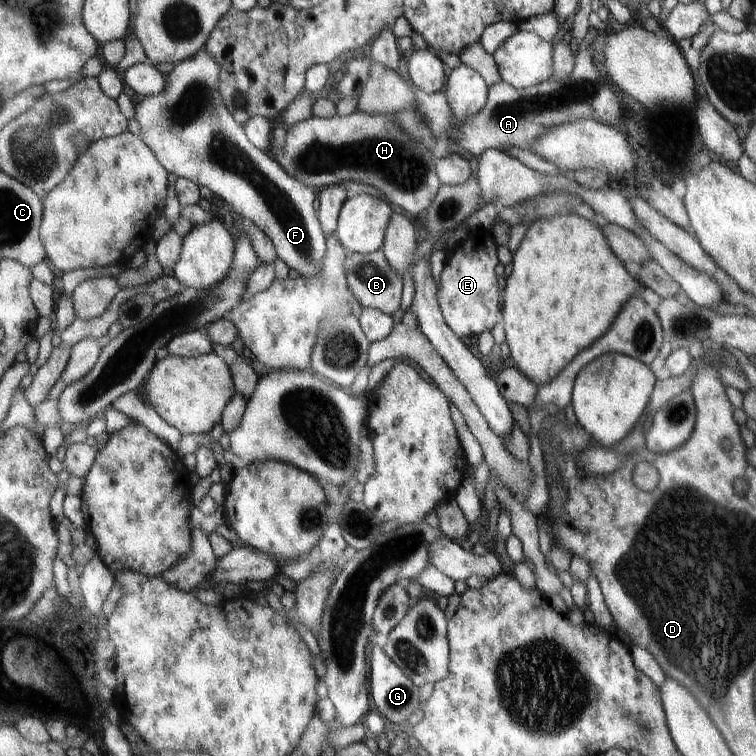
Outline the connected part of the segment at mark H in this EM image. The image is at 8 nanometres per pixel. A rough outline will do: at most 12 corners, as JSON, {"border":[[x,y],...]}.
{"border":[[396,115],[285,126],[271,154],[315,190],[371,185],[395,209],[440,192],[431,148]]}

